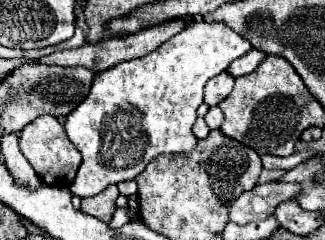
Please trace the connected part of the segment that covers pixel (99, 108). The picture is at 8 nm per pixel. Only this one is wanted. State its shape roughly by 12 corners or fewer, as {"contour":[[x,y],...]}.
{"contour":[[192,22],[98,72],[64,128],[80,198],[190,154],[202,90],[252,44]]}

